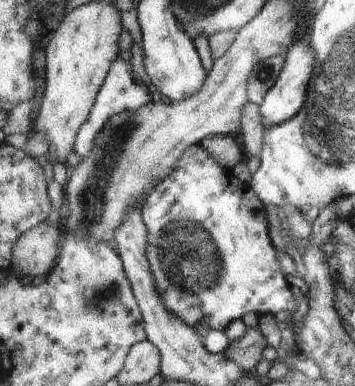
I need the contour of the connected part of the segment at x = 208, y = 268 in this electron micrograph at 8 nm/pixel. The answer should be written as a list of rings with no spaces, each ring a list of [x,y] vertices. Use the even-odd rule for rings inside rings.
[[[194,144],[193,147],[190,147],[186,154],[182,155],[174,172],[150,193],[143,207],[143,215],[150,232],[149,261],[156,279],[157,291],[164,296],[169,309],[192,328],[203,329],[201,326],[207,325],[214,330],[226,332],[238,319],[243,320],[247,313],[255,313],[262,317],[271,314],[278,315],[282,311],[296,313],[300,309],[300,301],[294,292],[290,277],[285,275],[281,267],[277,249],[272,243],[272,237],[270,237],[271,227],[266,206],[250,184],[242,183],[231,171],[226,171],[218,159],[201,144]]]

